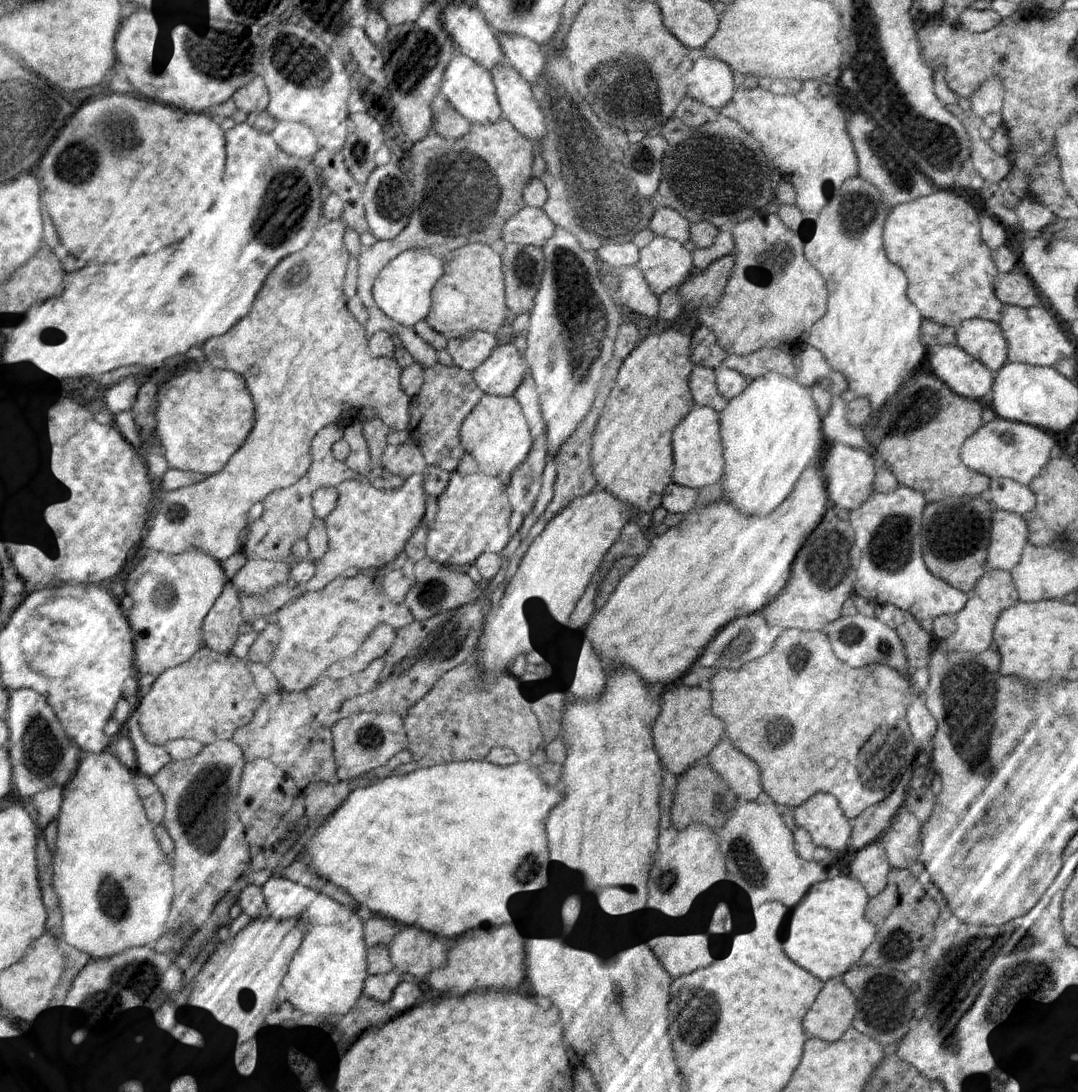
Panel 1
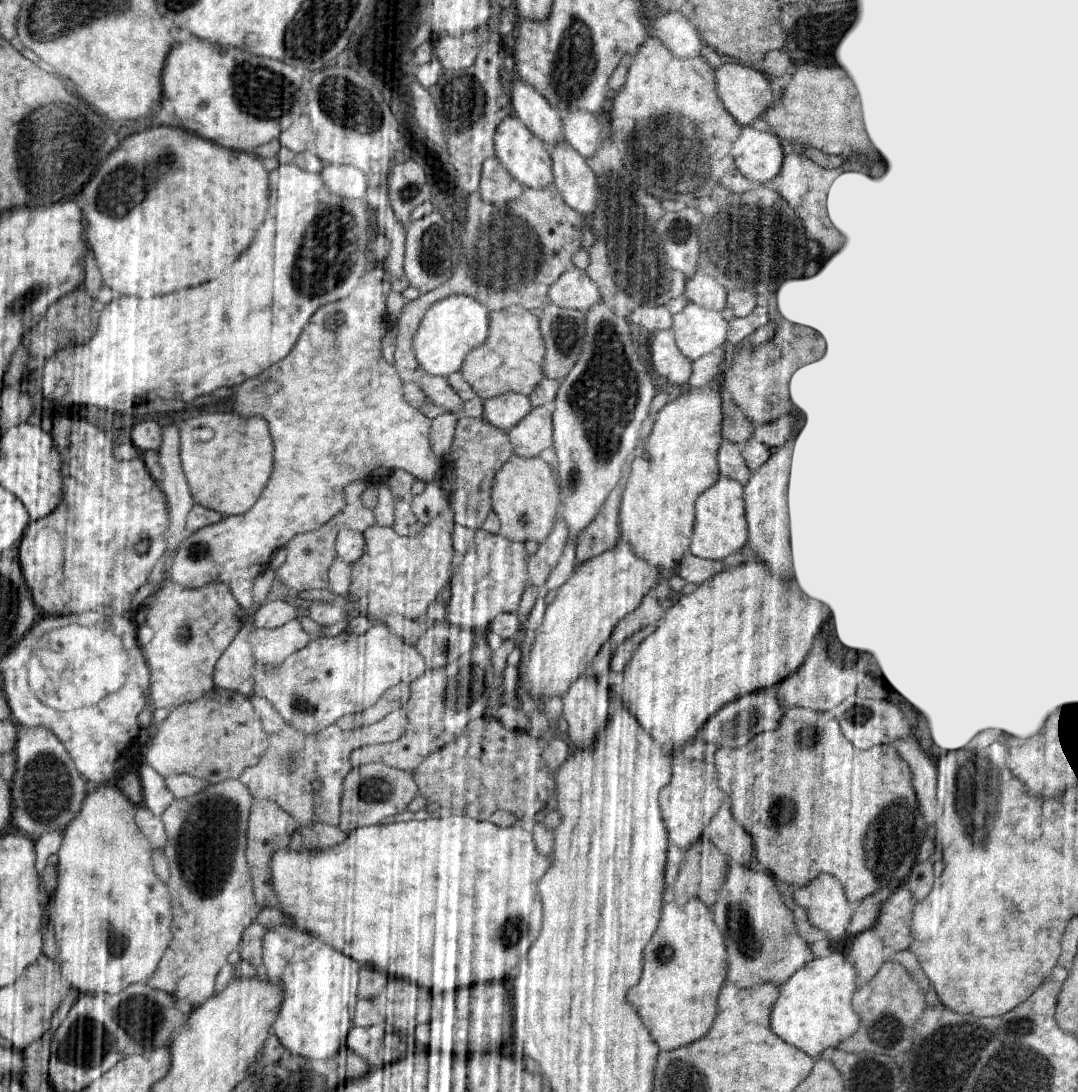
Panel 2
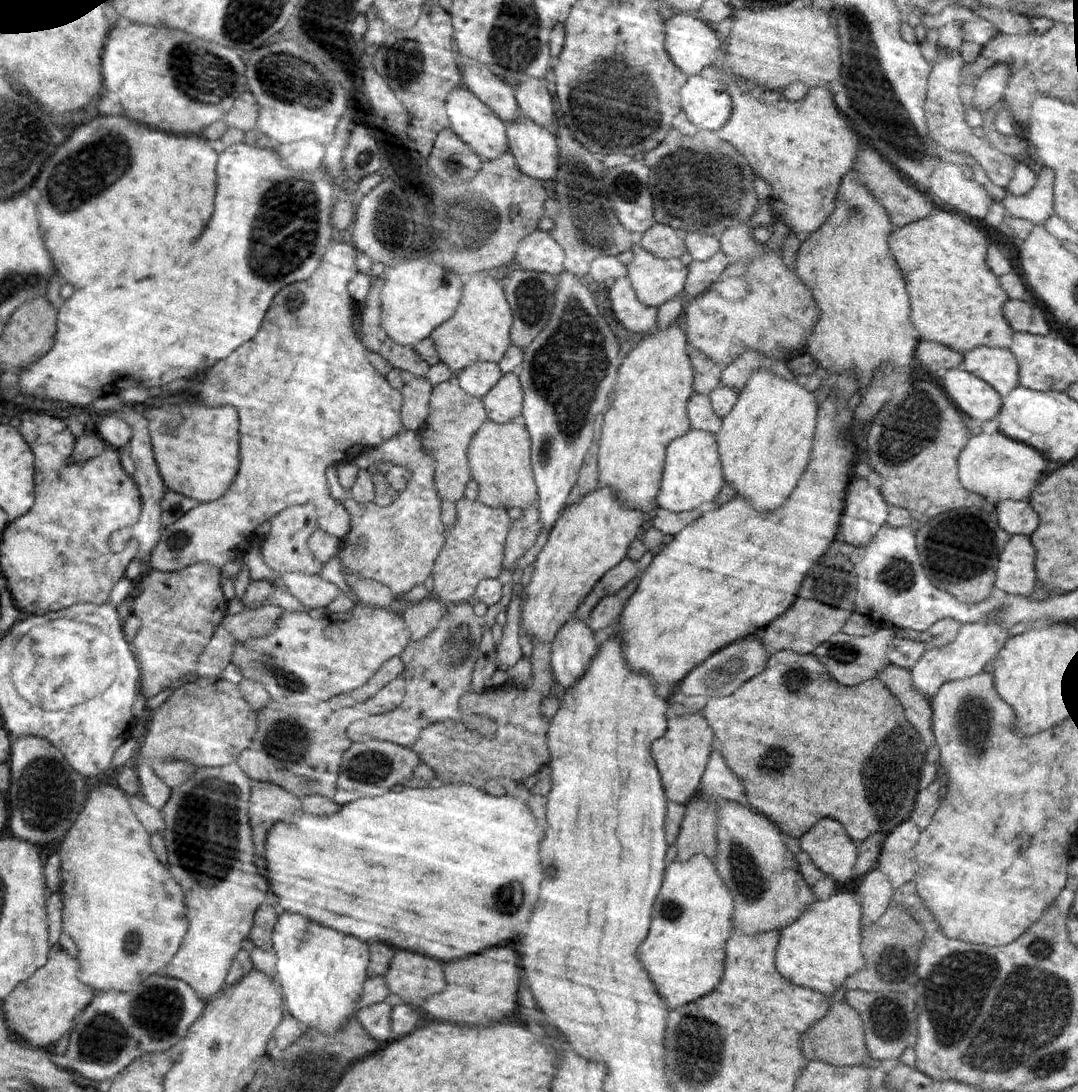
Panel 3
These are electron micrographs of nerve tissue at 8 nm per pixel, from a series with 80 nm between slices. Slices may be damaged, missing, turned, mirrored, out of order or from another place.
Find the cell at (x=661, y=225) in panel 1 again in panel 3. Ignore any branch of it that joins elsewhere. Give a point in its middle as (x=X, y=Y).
(x=663, y=241)

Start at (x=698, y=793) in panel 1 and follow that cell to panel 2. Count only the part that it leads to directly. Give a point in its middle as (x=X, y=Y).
(x=705, y=868)

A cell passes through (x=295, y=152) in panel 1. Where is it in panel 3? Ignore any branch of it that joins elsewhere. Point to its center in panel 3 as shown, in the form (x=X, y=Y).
(x=308, y=155)

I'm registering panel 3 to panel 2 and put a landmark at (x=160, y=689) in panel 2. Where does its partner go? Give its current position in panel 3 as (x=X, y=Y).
(x=148, y=681)

